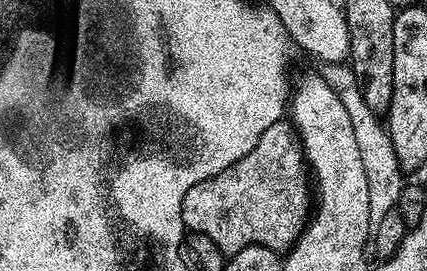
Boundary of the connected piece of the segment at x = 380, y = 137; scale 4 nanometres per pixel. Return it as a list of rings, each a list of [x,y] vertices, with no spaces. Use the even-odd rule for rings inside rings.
[[[347,66],[332,67],[330,72],[330,86],[345,104],[345,110],[349,110],[349,118],[353,118],[353,135],[357,138],[357,147],[361,149],[365,179],[369,181],[369,218],[374,225],[381,222],[385,214],[396,211],[399,195],[405,183],[405,173],[399,169],[397,154],[393,154],[393,142],[389,138],[384,121],[378,113],[369,110],[369,105],[365,102],[361,81]]]

